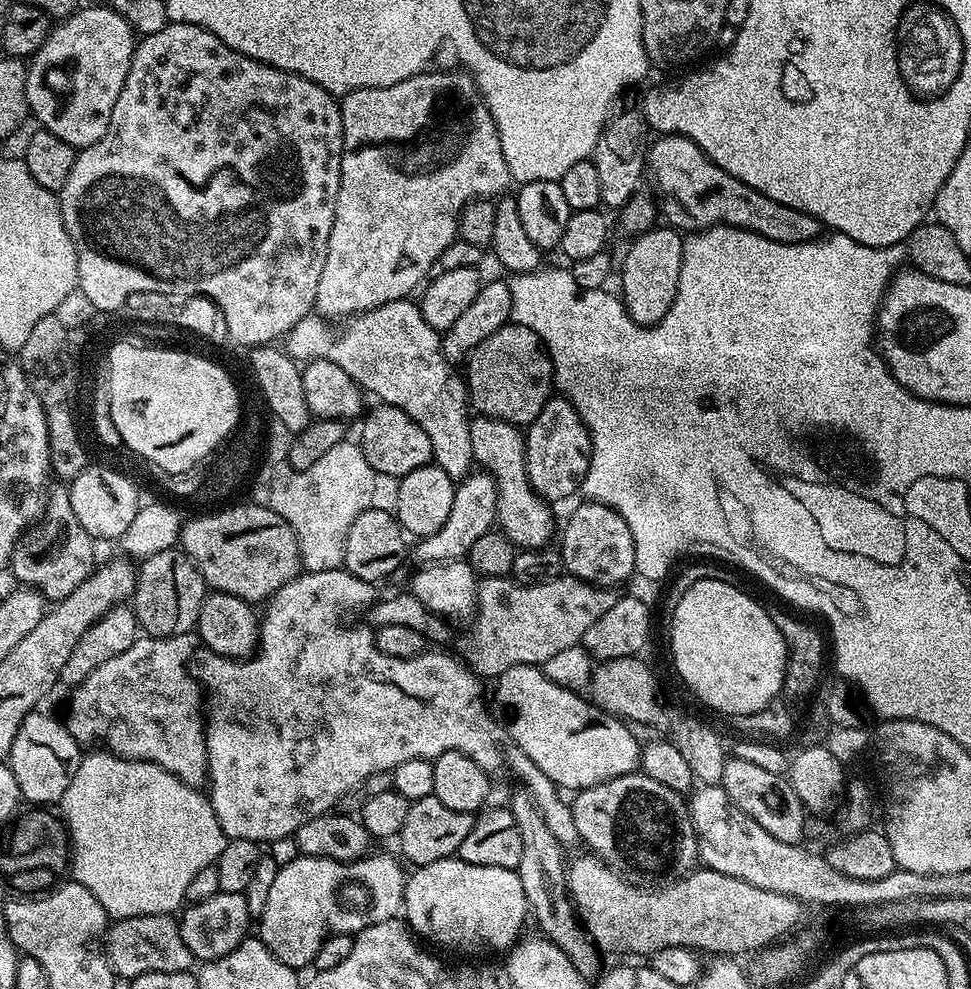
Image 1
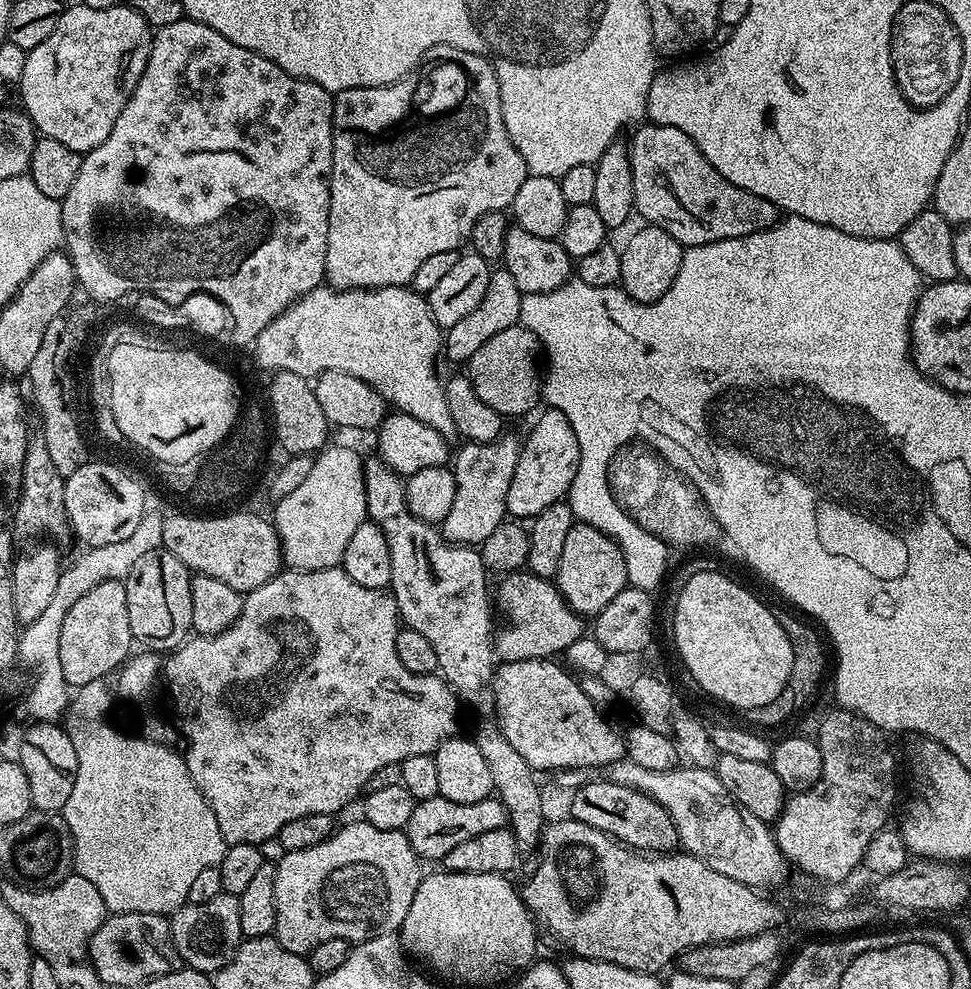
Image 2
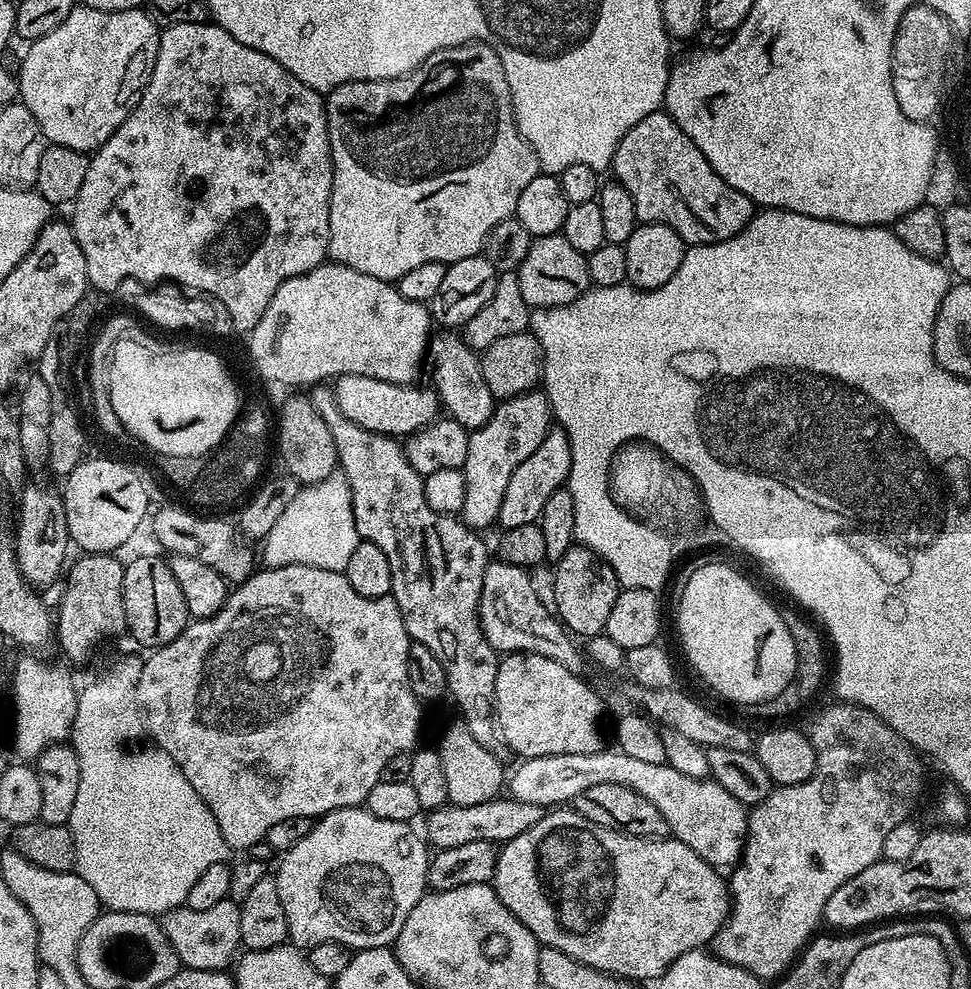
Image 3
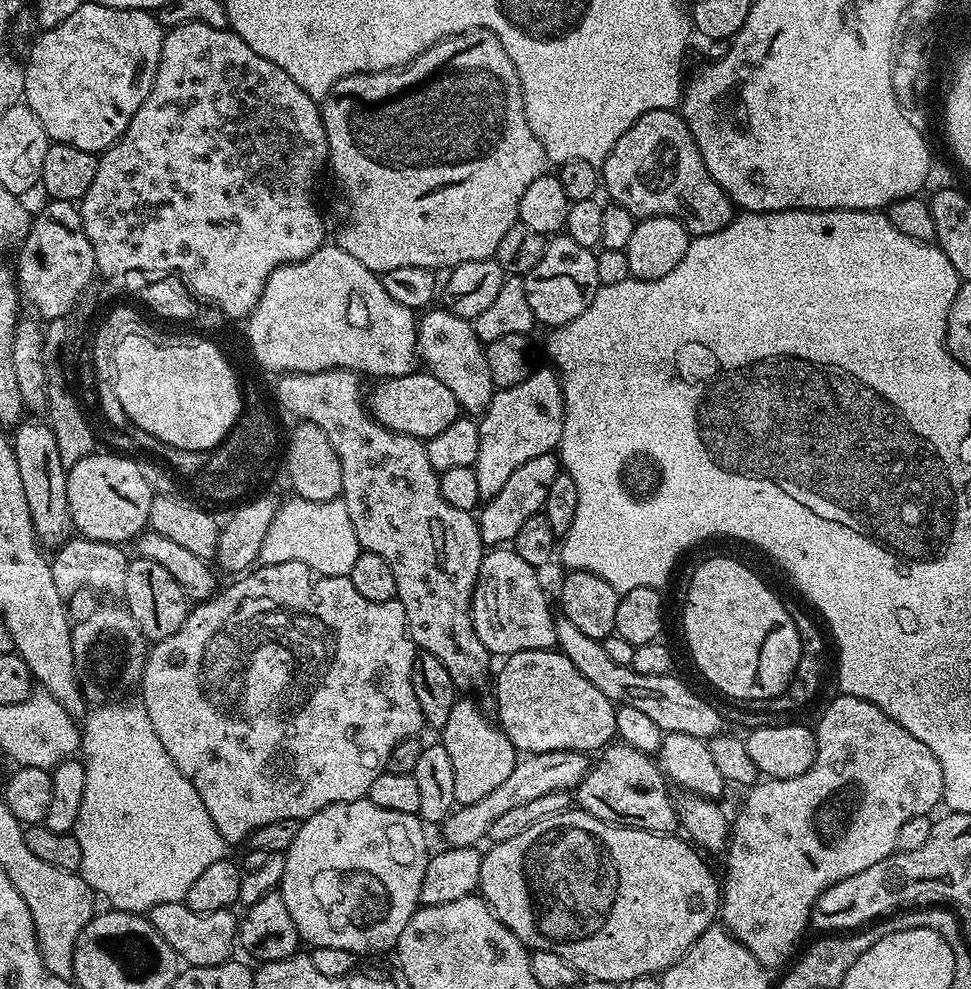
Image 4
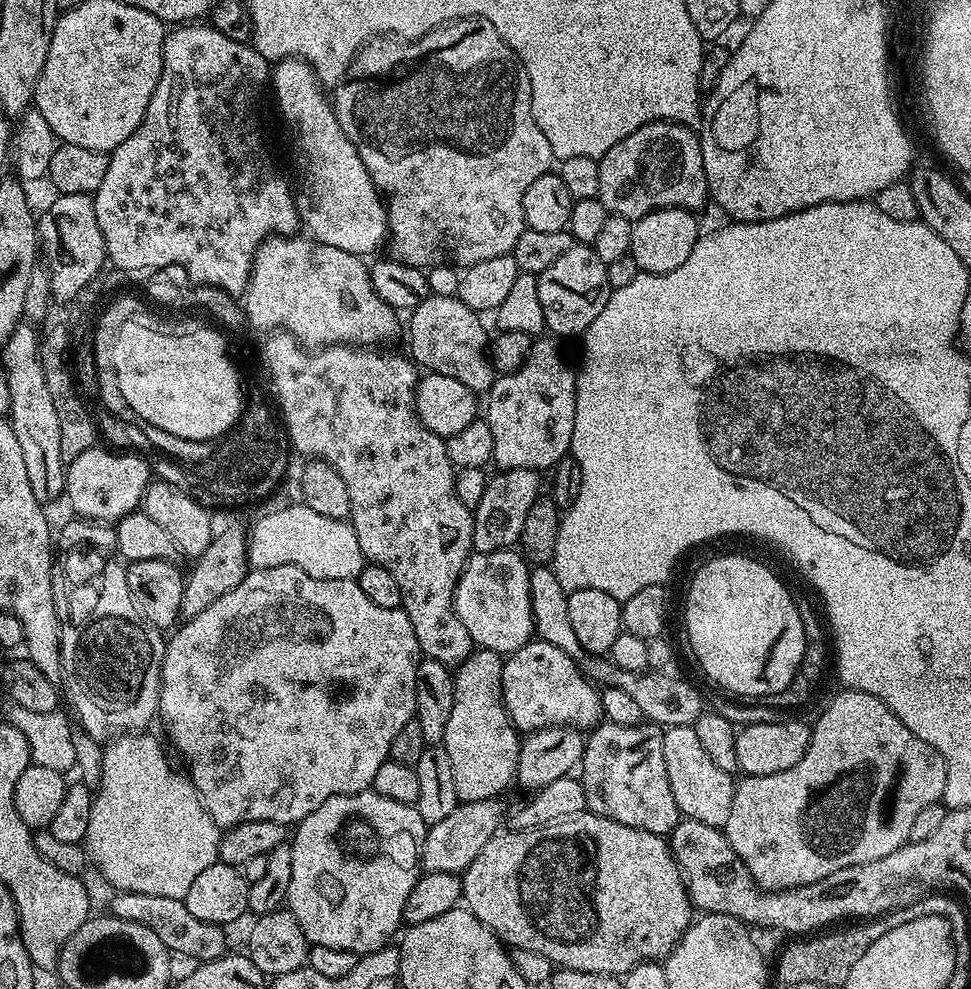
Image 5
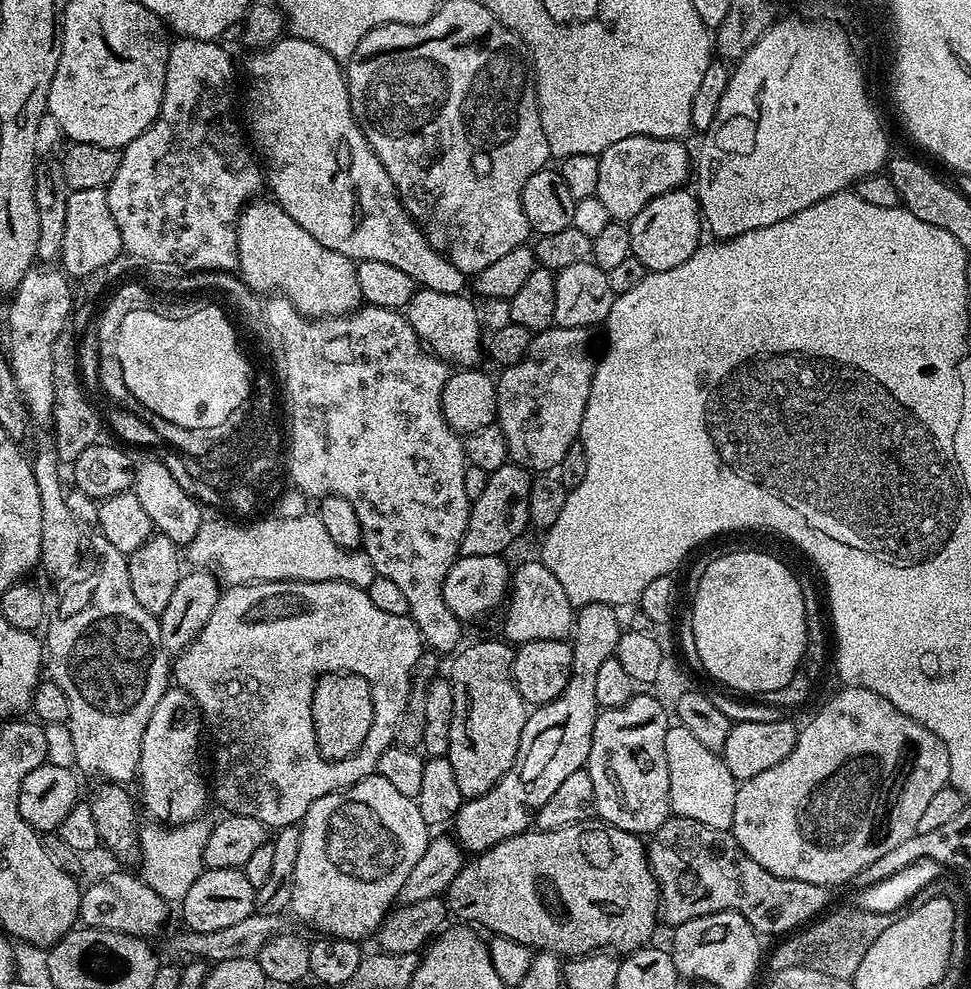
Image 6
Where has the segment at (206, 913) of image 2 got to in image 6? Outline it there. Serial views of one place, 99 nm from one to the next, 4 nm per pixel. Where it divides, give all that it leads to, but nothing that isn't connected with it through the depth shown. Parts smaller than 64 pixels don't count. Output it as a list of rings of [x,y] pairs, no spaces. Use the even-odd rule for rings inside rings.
[[[112,872],[81,891],[79,923],[85,928],[101,928],[127,936],[148,938],[151,932],[163,930],[168,920],[168,908],[169,901],[162,899],[139,875]]]

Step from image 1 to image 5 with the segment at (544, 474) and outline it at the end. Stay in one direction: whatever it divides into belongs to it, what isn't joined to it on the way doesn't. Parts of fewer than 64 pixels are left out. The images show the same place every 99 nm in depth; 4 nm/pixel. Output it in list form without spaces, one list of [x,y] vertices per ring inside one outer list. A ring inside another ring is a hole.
[[[510,468],[495,474],[497,476],[489,479],[486,491],[482,493],[482,502],[478,502],[472,514],[472,547],[478,552],[511,549],[520,539],[530,506],[534,506],[541,495],[541,473],[537,469]]]

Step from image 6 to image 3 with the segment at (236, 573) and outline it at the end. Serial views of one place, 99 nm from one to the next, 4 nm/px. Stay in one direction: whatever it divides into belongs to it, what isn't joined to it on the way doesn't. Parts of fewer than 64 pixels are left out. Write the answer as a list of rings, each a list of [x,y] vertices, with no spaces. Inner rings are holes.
[[[337,470],[331,472],[322,482],[301,487],[298,494],[294,494],[290,506],[282,510],[278,522],[270,529],[270,534],[266,534],[262,541],[264,547],[264,568],[281,568],[282,566],[314,566],[322,570],[334,570],[343,572],[346,562],[350,562],[350,554],[354,554],[356,545],[361,541],[356,533],[356,523],[354,522],[354,510],[352,509],[352,495],[350,486],[343,472]]]

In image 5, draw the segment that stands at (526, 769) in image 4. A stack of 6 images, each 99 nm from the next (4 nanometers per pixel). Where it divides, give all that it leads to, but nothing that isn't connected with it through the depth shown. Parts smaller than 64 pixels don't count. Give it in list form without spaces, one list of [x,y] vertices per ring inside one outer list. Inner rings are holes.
[[[499,799],[483,800],[482,802],[466,802],[465,804],[457,803],[456,809],[447,816],[442,818],[442,822],[431,825],[424,833],[424,844],[420,847],[420,866],[425,873],[427,872],[455,872],[463,873],[464,869],[478,858],[478,850],[490,842],[490,838],[497,835],[500,819],[504,816],[504,808],[500,805]]]

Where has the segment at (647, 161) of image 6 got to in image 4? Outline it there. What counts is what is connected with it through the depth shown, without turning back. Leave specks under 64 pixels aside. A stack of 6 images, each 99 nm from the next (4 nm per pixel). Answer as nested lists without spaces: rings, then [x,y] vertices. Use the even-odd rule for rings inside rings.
[[[663,108],[650,110],[618,138],[614,150],[604,159],[602,165],[602,188],[611,203],[630,210],[630,214],[637,218],[646,216],[669,216],[681,220],[686,230],[692,236],[705,236],[722,230],[734,219],[734,205],[732,200],[714,182],[710,170],[706,170],[706,162],[702,162],[700,148],[688,129],[683,115],[679,111]]]

